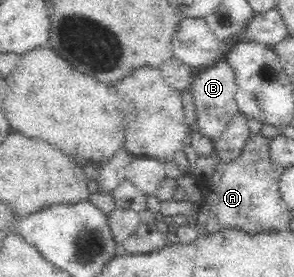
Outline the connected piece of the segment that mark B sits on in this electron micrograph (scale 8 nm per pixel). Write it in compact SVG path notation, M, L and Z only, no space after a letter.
M226 57L217 60L212 65L196 70L191 85L188 87L188 92L193 96L198 113L199 133L208 139L208 142L212 142L212 145L220 141L232 119L242 115L235 101L235 89L235 75Z

